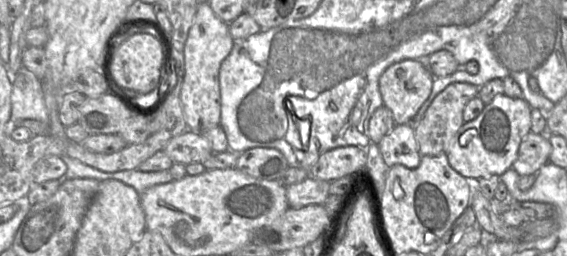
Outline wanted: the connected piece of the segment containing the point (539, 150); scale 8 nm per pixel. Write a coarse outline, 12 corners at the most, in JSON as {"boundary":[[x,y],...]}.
{"boundary":[[529,132],[512,168],[536,174],[549,162],[547,134]]}

